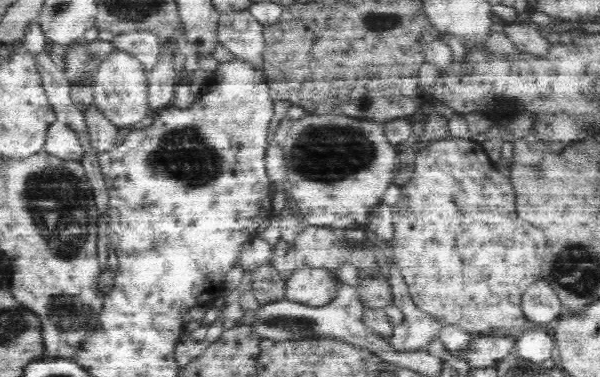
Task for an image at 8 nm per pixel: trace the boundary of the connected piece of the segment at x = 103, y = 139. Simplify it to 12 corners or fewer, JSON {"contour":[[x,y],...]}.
{"contour":[[94,103],[83,115],[91,145],[111,150],[121,128],[111,124]]}

